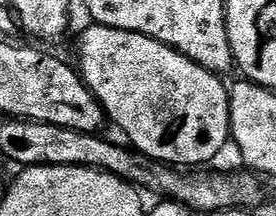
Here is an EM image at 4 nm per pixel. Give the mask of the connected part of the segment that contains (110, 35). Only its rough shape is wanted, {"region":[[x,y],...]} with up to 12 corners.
{"region":[[89,24],[78,72],[145,157],[200,167],[229,90],[177,49]]}

